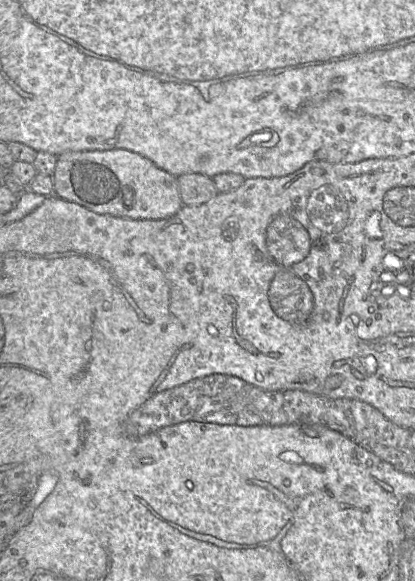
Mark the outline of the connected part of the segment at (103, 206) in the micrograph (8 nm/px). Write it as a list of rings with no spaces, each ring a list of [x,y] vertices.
[[[127,149],[68,151],[57,156],[53,195],[98,213],[131,219],[163,219],[183,206],[177,177]]]

